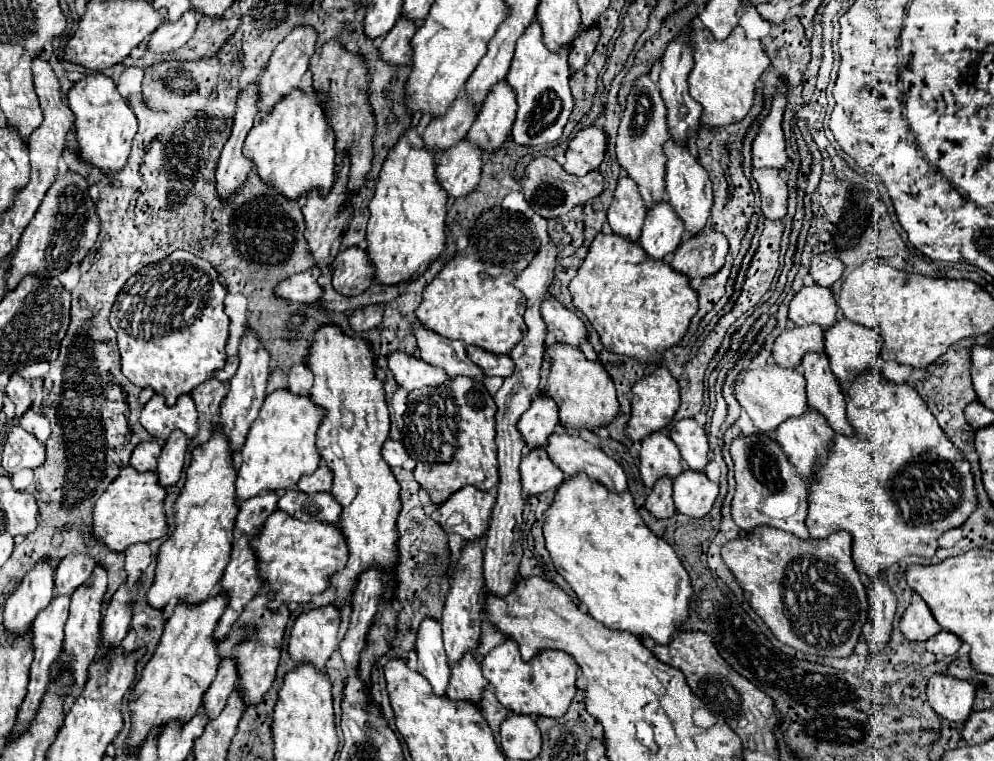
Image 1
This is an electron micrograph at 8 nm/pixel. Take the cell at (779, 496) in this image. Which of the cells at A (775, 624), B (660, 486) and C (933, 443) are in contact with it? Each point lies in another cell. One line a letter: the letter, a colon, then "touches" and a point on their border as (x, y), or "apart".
A: touches (780, 529)
B: apart
C: touches (806, 517)

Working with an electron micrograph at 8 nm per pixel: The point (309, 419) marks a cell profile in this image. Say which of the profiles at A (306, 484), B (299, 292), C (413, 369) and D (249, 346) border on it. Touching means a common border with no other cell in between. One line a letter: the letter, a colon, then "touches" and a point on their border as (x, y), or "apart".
A: touches (308, 473)
B: apart
C: apart
D: touches (252, 422)

